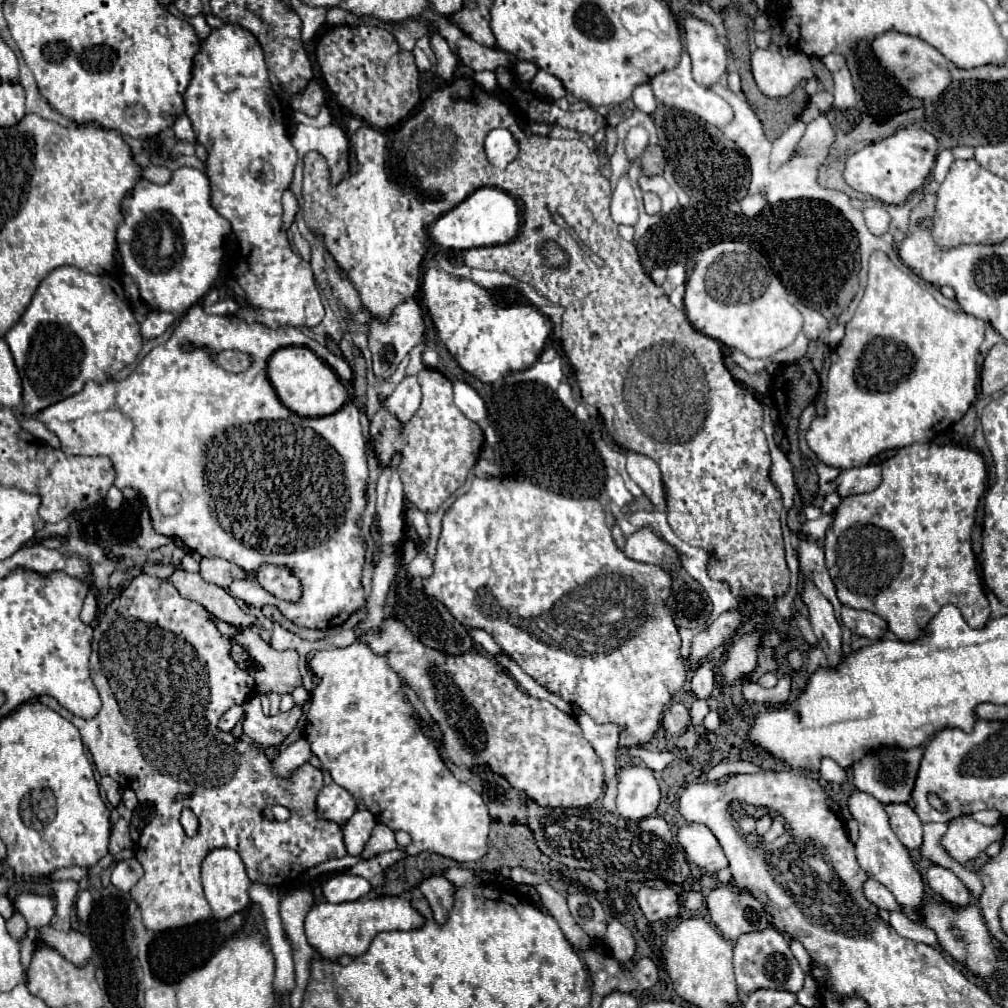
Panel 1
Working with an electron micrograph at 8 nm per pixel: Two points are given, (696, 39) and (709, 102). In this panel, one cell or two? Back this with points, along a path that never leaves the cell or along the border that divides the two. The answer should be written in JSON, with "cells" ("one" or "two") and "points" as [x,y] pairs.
{"cells":"two","points":[[685,51],[690,56],[692,62],[693,78],[701,86],[709,87]]}

